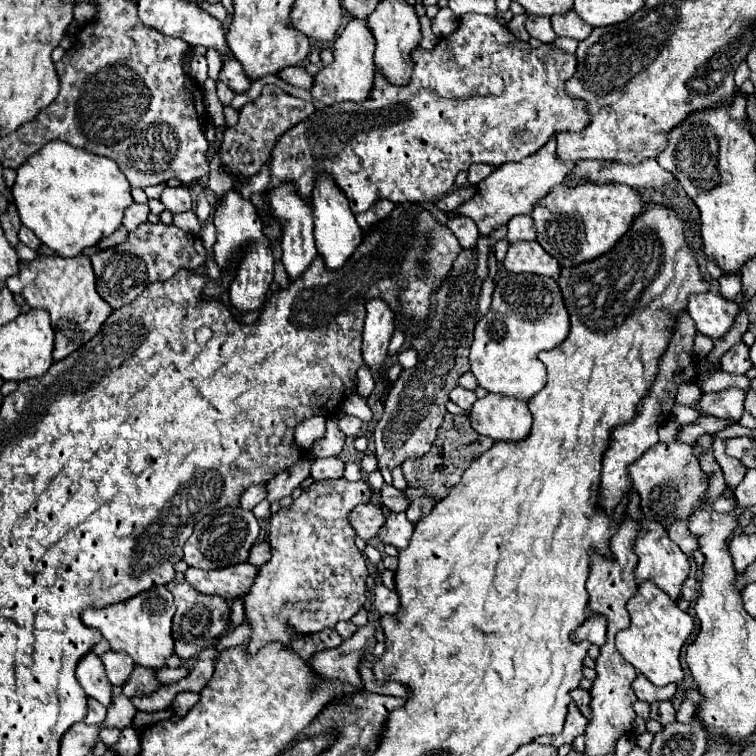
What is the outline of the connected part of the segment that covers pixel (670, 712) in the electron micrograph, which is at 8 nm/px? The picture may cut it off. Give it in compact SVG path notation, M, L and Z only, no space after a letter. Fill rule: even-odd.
M654 702L650 706L650 716L658 720L662 726L668 726L676 720L676 710L672 708L672 702Z

